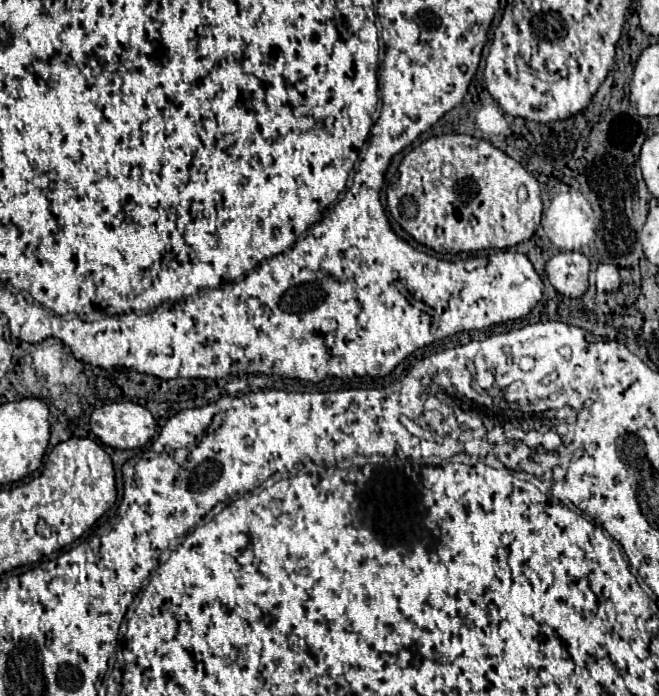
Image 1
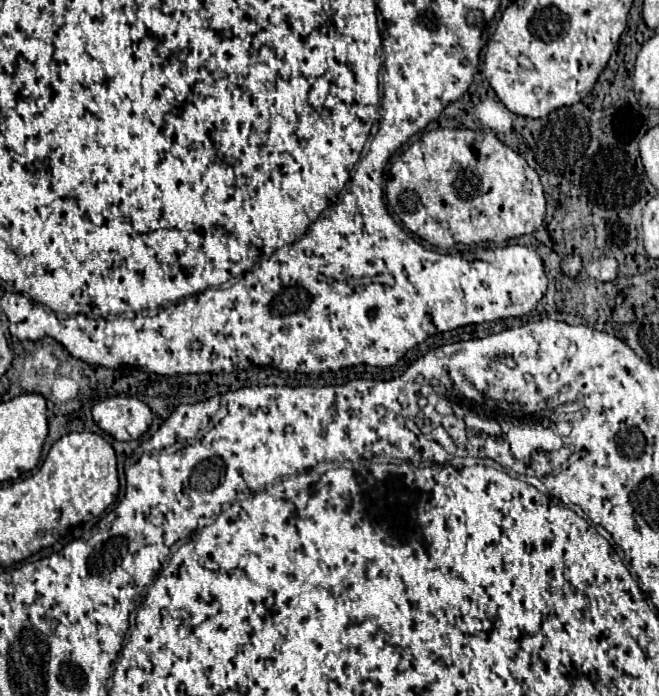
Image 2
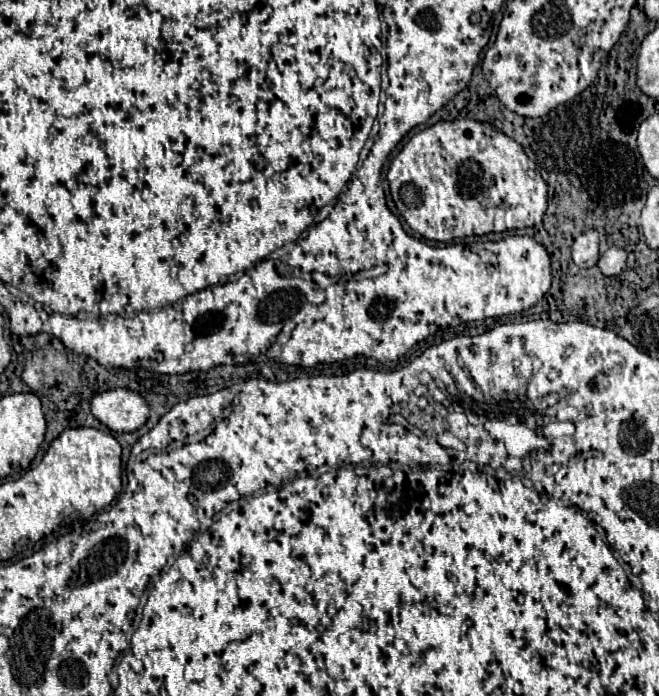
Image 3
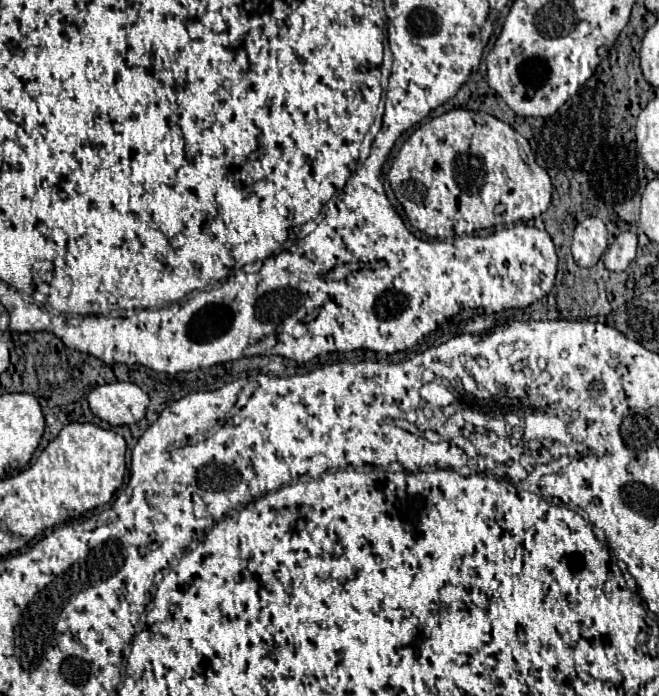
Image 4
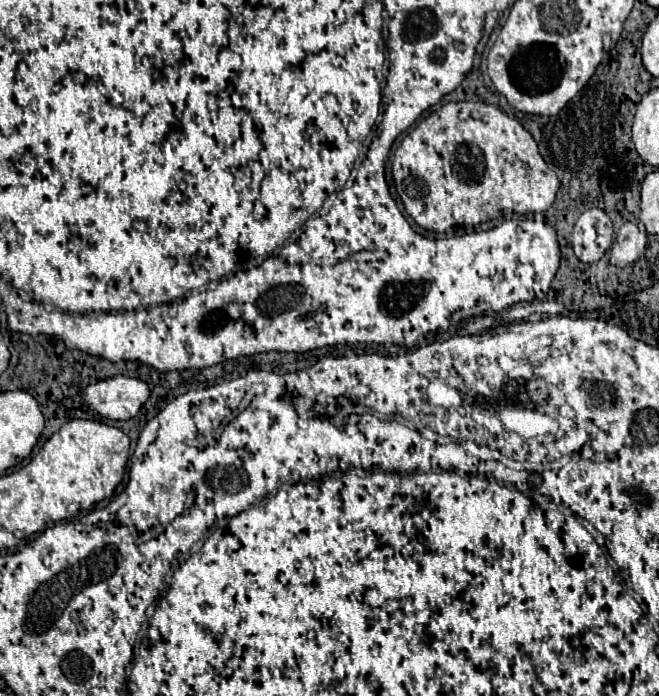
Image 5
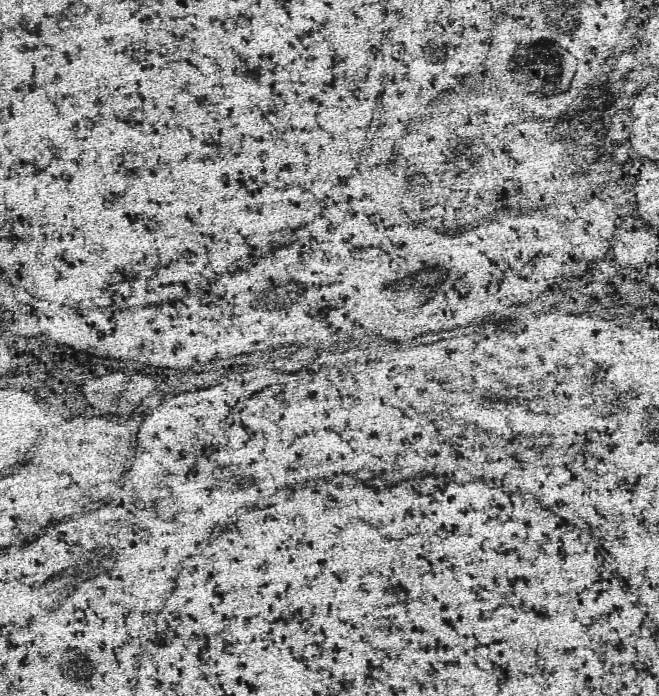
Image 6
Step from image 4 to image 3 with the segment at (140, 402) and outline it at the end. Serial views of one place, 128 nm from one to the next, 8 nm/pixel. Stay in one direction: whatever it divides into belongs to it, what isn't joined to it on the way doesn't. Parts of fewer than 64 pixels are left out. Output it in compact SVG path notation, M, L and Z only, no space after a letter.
M116 388L92 398L92 414L114 432L134 432L148 420L148 404L138 392Z

